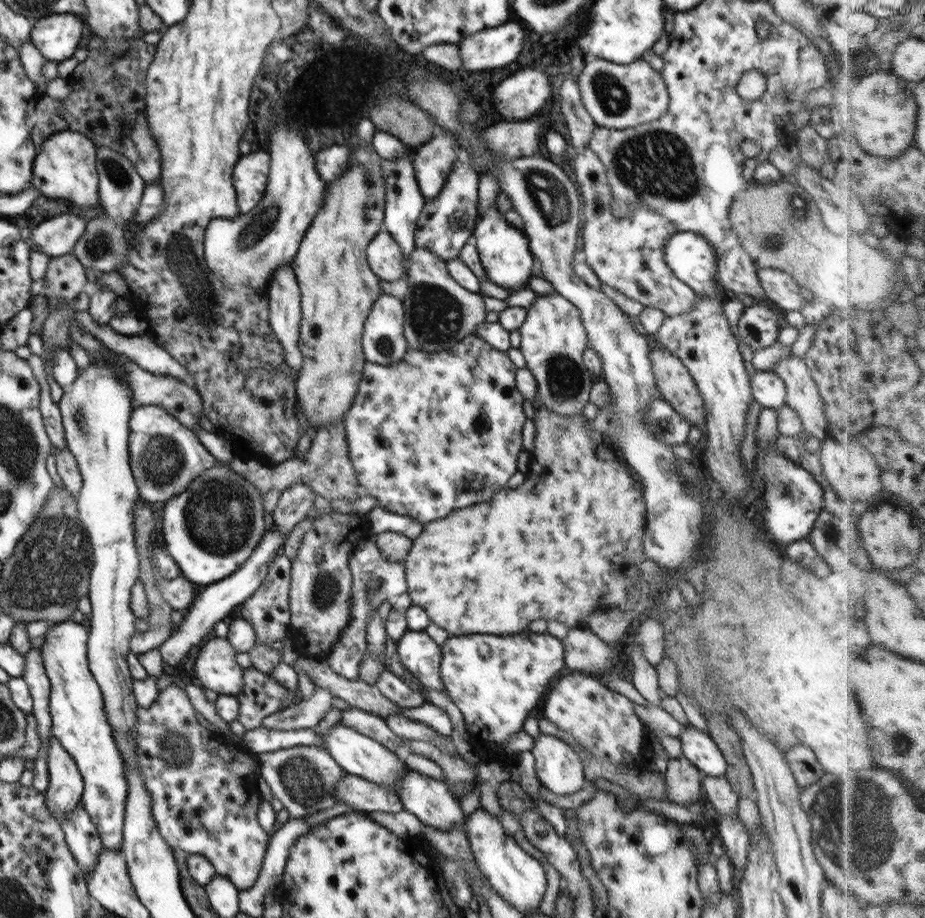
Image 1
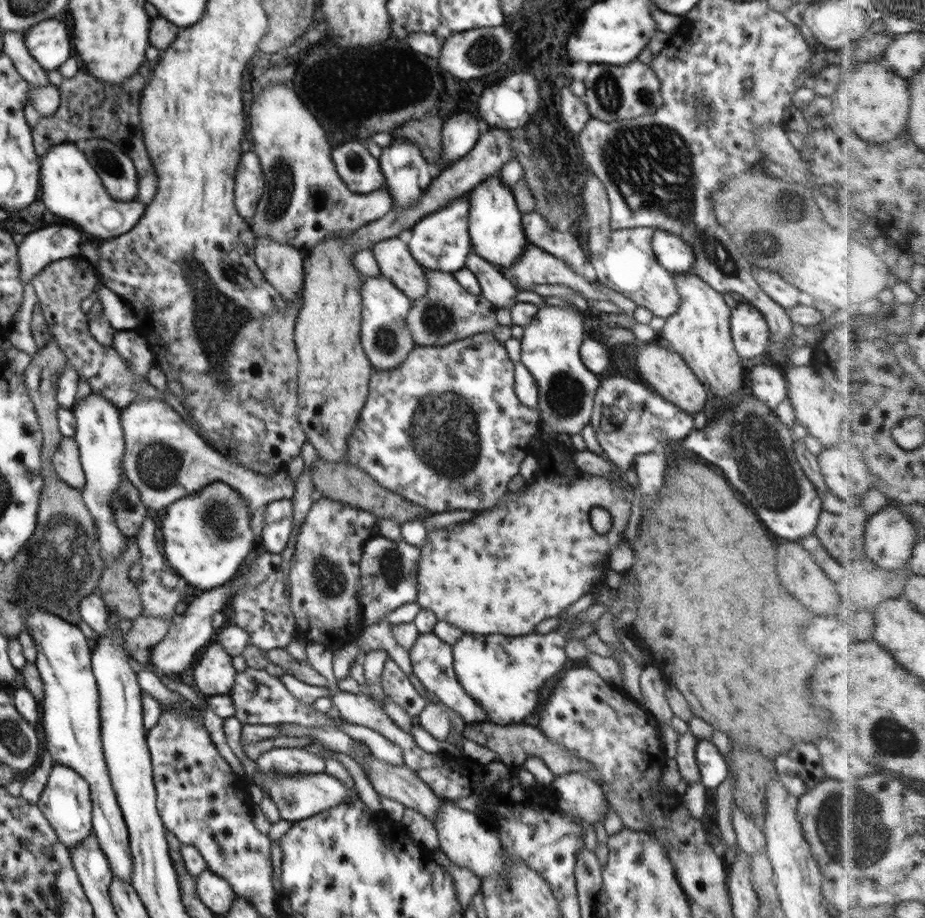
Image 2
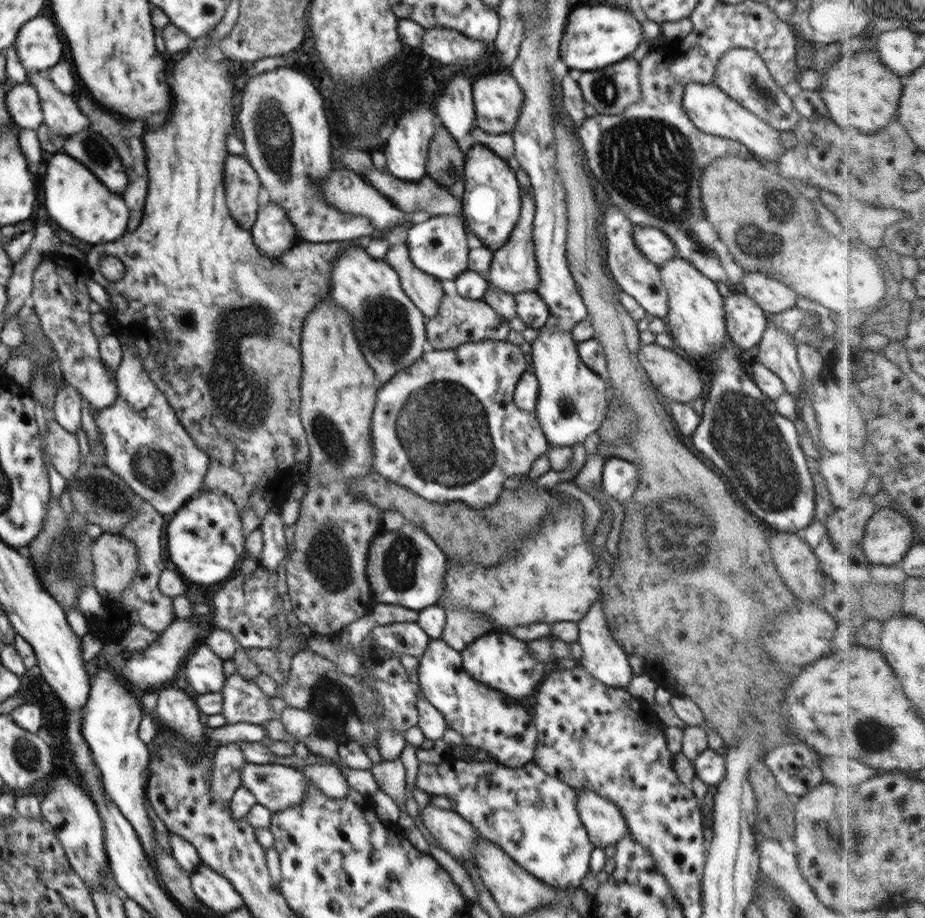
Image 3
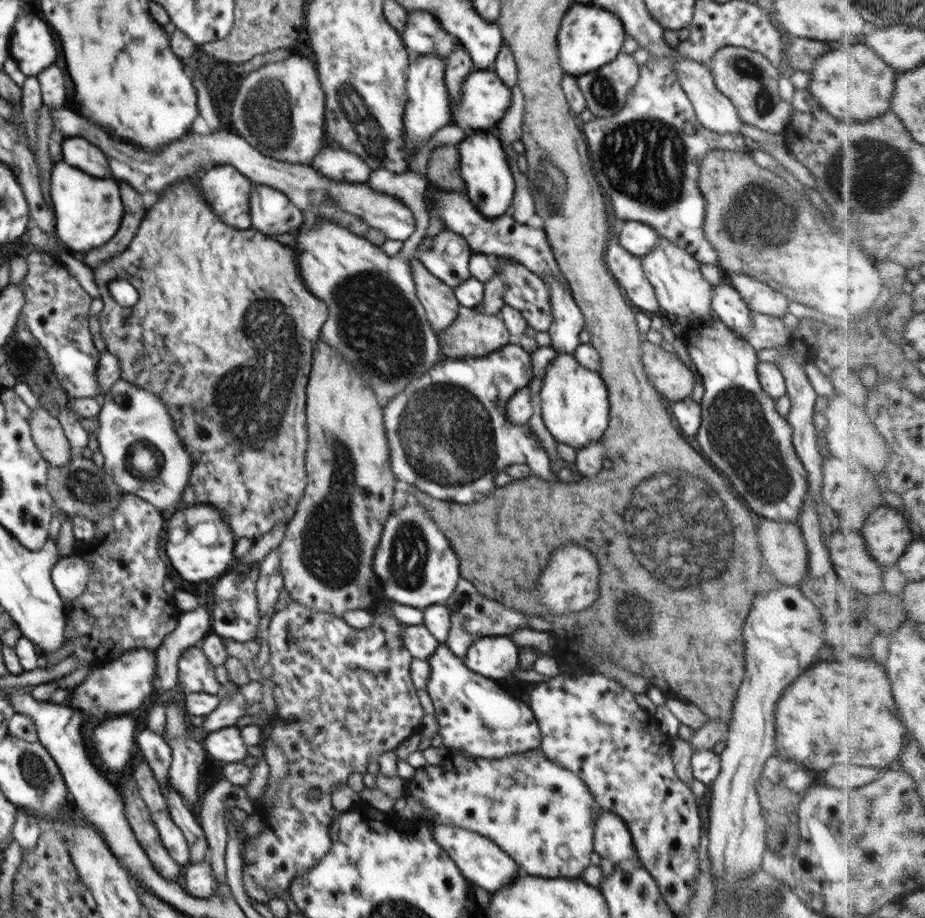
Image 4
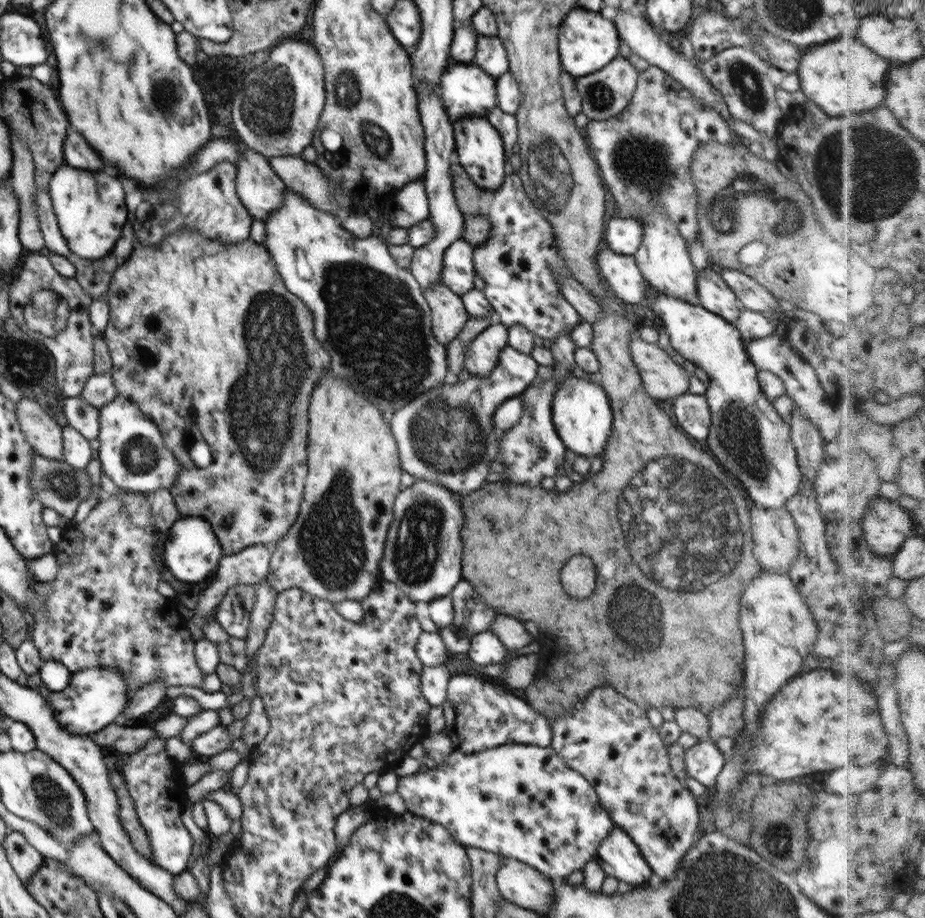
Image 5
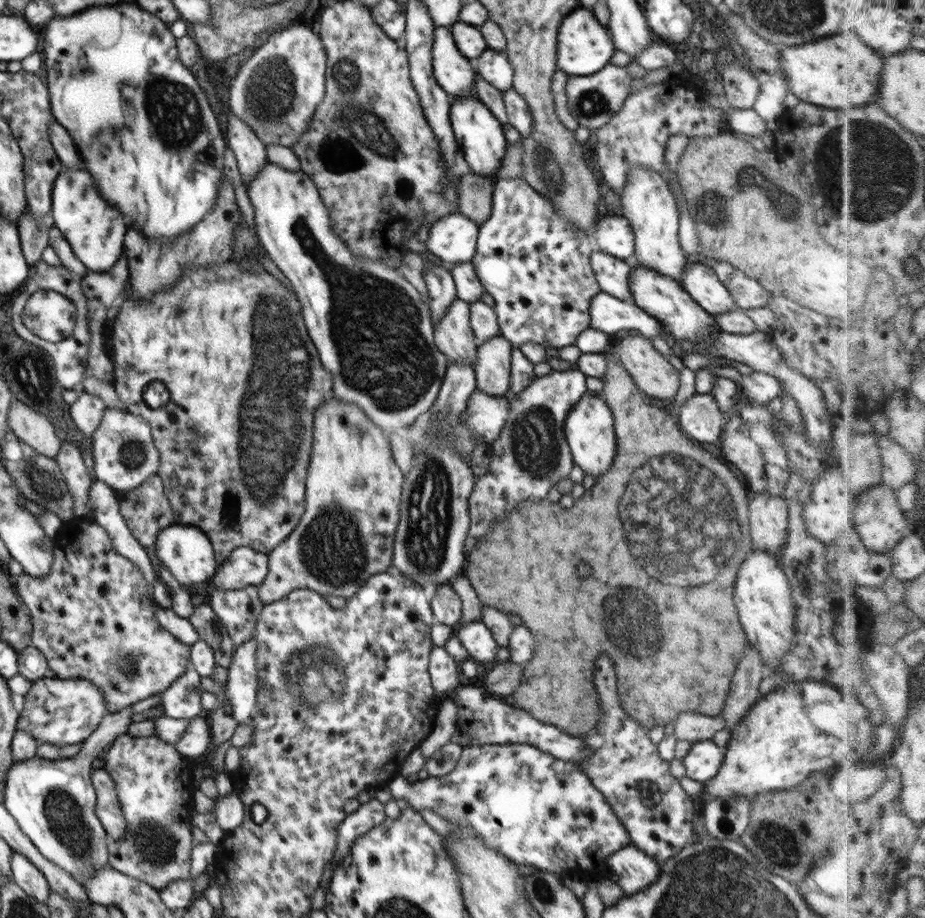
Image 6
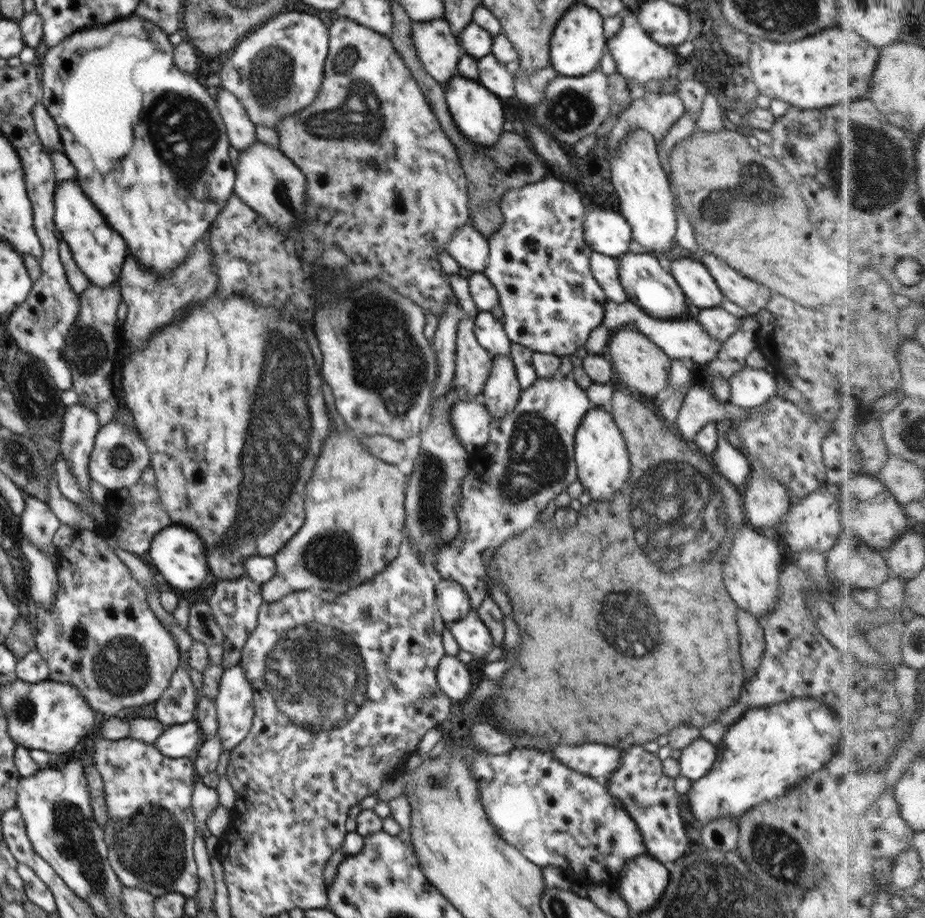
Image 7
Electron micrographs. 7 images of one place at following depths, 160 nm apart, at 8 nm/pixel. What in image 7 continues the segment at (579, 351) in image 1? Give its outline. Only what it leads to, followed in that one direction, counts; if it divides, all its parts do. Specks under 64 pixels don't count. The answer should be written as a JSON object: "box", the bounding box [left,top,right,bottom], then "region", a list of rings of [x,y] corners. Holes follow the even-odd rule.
{"box":[574,406,631,501],"region":[[[594,406],[586,413],[575,434],[574,450],[577,479],[592,501],[611,500],[624,488],[630,476],[631,458],[625,438],[608,408]]]}

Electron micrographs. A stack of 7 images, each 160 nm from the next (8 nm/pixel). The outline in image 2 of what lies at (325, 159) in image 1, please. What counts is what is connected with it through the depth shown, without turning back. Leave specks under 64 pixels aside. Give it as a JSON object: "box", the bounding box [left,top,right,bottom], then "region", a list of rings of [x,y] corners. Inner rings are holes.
{"box":[332,142,384,194],"region":[[[357,142],[347,143],[332,150],[332,162],[340,180],[354,193],[369,194],[384,190],[384,174],[378,159]]]}

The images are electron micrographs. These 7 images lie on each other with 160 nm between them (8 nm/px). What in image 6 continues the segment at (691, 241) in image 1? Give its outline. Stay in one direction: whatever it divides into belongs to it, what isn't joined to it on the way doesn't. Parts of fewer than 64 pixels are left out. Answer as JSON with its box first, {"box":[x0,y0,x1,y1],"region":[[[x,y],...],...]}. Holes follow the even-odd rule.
{"box":[593,212,635,259],"region":[[[610,212],[604,218],[597,218],[593,227],[598,250],[619,259],[633,259],[635,234],[626,217],[618,212]]]}

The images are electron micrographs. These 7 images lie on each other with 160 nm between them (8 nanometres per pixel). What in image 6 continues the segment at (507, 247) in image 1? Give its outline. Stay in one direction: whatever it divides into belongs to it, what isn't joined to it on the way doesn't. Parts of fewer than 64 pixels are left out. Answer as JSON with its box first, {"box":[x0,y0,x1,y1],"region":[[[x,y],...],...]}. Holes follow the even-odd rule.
{"box":[450,97,509,177],"region":[[[456,97],[452,100],[450,122],[459,149],[471,171],[483,177],[494,177],[500,168],[509,144],[501,122],[490,112],[490,109],[476,97]]]}

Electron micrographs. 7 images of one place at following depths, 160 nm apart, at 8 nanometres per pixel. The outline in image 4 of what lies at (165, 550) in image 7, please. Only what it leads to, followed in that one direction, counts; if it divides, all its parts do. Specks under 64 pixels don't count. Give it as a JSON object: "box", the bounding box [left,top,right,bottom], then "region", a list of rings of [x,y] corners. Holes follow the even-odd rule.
{"box":[165,503,236,582],"region":[[[197,503],[196,506],[184,505],[175,510],[168,519],[168,541],[165,549],[174,570],[188,582],[202,580],[217,580],[224,575],[236,562],[233,550],[235,536],[221,514],[207,503]]]}

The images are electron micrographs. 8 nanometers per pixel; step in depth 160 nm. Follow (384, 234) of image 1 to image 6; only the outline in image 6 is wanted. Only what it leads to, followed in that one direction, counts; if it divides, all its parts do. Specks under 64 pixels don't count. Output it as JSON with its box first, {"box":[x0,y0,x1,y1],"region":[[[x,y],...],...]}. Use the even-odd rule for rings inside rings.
{"box":[434,298,478,367],"region":[[[457,298],[443,315],[441,322],[434,326],[436,346],[449,361],[472,364],[474,367],[478,344],[470,324],[470,304]]]}

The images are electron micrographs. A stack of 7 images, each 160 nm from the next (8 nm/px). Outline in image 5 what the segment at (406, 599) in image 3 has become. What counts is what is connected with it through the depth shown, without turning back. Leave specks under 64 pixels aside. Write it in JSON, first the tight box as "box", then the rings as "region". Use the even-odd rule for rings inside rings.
{"box":[381,479,465,602],"region":[[[418,479],[397,494],[394,503],[394,518],[389,526],[385,542],[384,556],[381,560],[381,575],[386,581],[393,582],[414,602],[429,602],[451,593],[455,584],[462,580],[463,540],[461,528],[465,523],[465,510],[462,496],[448,490],[438,481]]]}

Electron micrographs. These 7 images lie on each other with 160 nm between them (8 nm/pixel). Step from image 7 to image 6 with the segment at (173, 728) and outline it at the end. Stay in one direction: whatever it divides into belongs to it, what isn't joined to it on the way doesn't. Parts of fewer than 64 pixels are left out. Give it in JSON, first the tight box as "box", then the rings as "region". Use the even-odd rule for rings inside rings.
{"box":[174,715,211,758],"region":[[[196,715],[190,719],[189,727],[182,733],[174,749],[186,758],[198,758],[206,754],[211,745],[211,732],[209,723],[203,715]]]}

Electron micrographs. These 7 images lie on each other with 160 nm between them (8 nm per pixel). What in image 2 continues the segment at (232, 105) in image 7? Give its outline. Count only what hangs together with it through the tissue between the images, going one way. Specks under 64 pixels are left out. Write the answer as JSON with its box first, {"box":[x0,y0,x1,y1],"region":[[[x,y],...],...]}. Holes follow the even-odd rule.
{"box":[254,235,303,305],"region":[[[262,235],[257,238],[254,254],[266,282],[270,282],[289,305],[298,302],[303,292],[303,250]]]}

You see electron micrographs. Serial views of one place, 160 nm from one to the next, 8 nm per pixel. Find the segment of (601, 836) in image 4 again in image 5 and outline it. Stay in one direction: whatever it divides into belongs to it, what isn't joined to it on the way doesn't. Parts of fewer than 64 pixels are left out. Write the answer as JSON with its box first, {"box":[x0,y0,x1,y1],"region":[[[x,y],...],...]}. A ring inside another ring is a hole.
{"box":[596,826,653,886],"region":[[[618,826],[602,841],[596,859],[607,876],[633,886],[647,883],[653,873],[637,844]]]}

